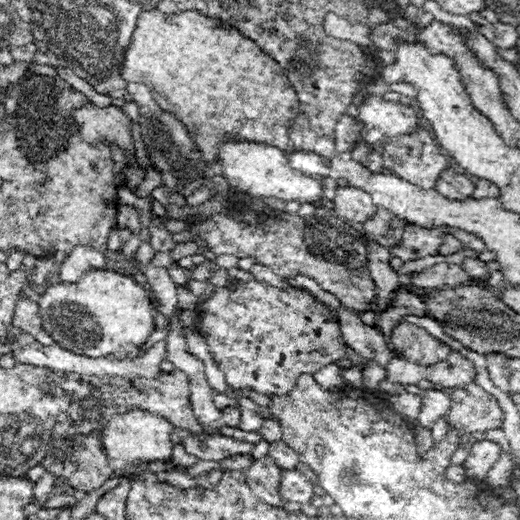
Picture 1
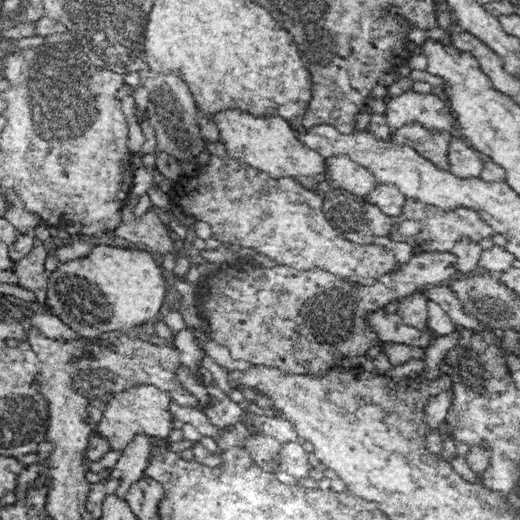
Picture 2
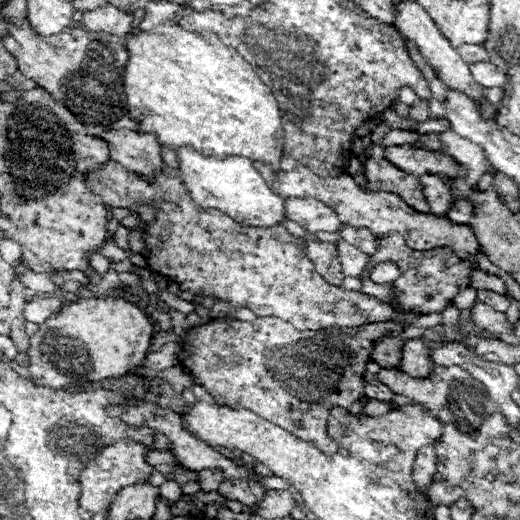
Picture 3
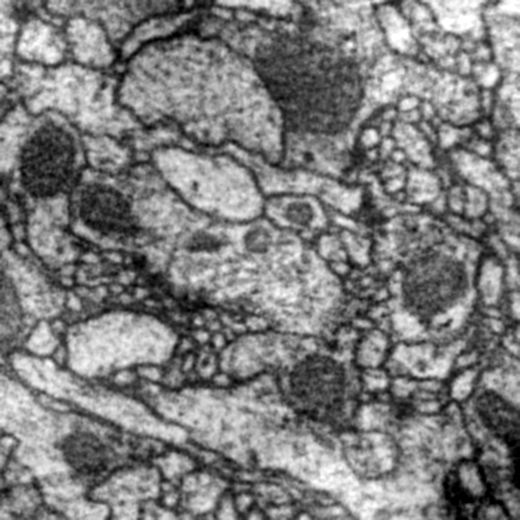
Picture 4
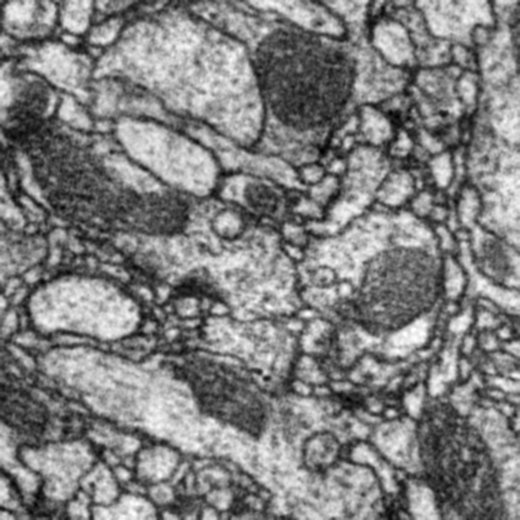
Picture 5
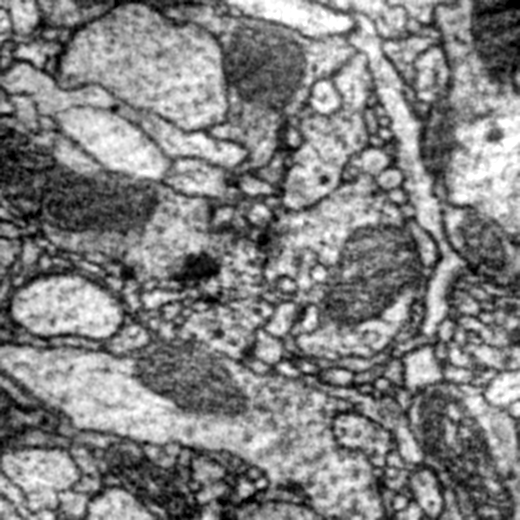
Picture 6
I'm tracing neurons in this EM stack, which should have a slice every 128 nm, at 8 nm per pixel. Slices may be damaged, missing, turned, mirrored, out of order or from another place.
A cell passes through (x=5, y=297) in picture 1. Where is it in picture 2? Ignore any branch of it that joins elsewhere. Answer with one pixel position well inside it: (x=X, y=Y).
(x=23, y=244)

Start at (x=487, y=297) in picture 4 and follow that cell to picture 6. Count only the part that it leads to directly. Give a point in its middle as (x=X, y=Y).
(x=428, y=251)

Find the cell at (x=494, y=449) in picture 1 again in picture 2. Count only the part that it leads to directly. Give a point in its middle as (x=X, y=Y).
(x=478, y=459)

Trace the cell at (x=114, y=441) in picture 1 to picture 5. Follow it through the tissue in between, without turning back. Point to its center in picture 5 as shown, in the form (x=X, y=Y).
(x=61, y=464)

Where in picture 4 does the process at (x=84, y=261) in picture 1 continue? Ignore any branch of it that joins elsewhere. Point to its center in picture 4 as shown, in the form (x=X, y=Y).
(x=42, y=342)

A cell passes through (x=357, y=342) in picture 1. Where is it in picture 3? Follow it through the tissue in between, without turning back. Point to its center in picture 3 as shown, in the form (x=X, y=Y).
(x=513, y=480)

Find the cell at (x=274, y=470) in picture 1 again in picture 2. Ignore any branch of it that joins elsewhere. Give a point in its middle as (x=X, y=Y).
(x=263, y=449)

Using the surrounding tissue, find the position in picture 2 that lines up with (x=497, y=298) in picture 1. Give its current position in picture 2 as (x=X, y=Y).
(x=508, y=283)

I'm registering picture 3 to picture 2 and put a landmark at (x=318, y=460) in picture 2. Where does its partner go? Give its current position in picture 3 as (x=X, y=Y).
(x=308, y=508)

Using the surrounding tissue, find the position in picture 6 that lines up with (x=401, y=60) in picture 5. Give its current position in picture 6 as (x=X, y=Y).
(x=358, y=37)

